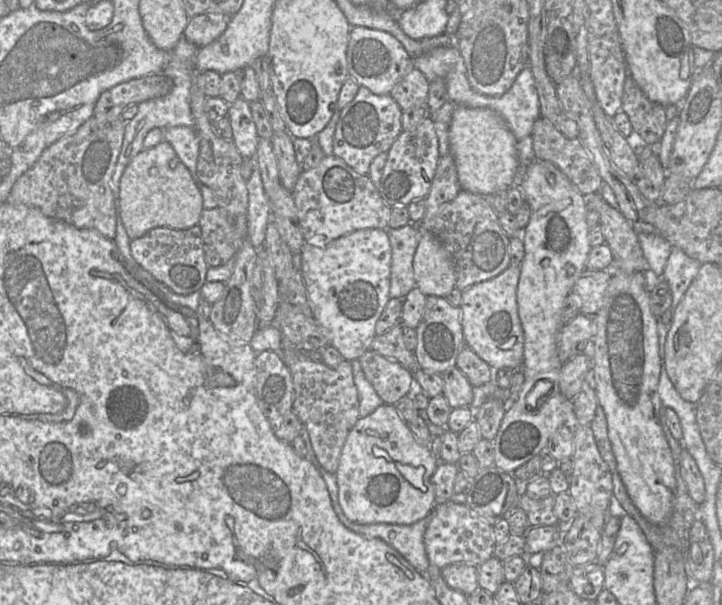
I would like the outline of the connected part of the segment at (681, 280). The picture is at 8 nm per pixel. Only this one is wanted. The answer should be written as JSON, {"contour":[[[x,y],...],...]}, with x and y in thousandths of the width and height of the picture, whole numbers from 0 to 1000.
{"contour":[[[931,408],[917,461],[925,468],[929,478],[932,489],[929,507],[932,511],[939,506],[947,491],[971,438],[968,431],[952,423],[942,410]]]}

